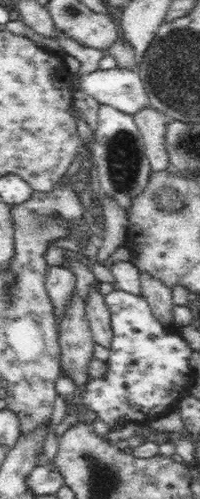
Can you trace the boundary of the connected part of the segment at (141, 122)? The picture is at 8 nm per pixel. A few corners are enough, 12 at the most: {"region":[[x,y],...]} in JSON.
{"region":[[152,106],[132,115],[153,172],[170,168],[168,120]]}

